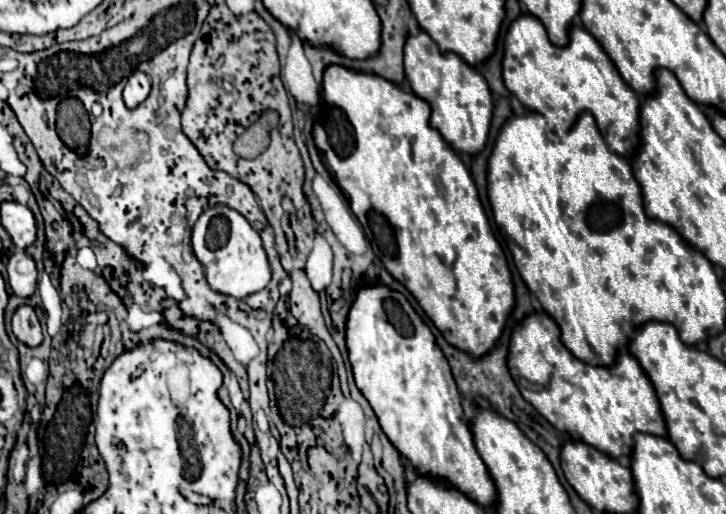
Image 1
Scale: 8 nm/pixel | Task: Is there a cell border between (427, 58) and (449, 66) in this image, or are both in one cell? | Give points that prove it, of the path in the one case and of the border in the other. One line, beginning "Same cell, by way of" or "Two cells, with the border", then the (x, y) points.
Same cell, by way of (438, 63)

